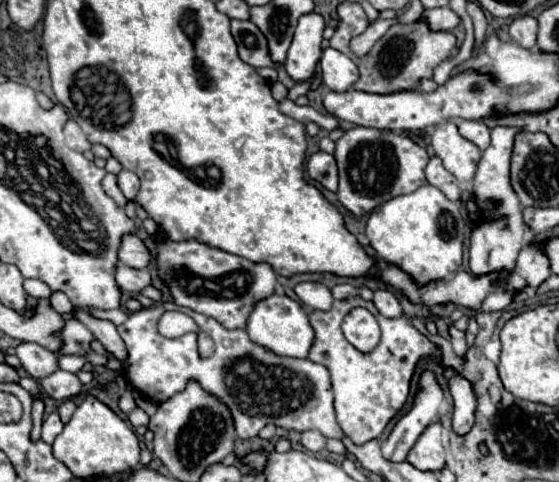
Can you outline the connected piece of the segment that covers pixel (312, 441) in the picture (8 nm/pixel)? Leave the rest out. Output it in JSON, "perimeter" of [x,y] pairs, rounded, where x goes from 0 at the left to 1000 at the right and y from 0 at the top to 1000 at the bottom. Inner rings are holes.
{"perimeter":[[[547,892],[540,896],[540,921],[555,938],[572,938],[583,925],[583,909],[569,892]]]}

